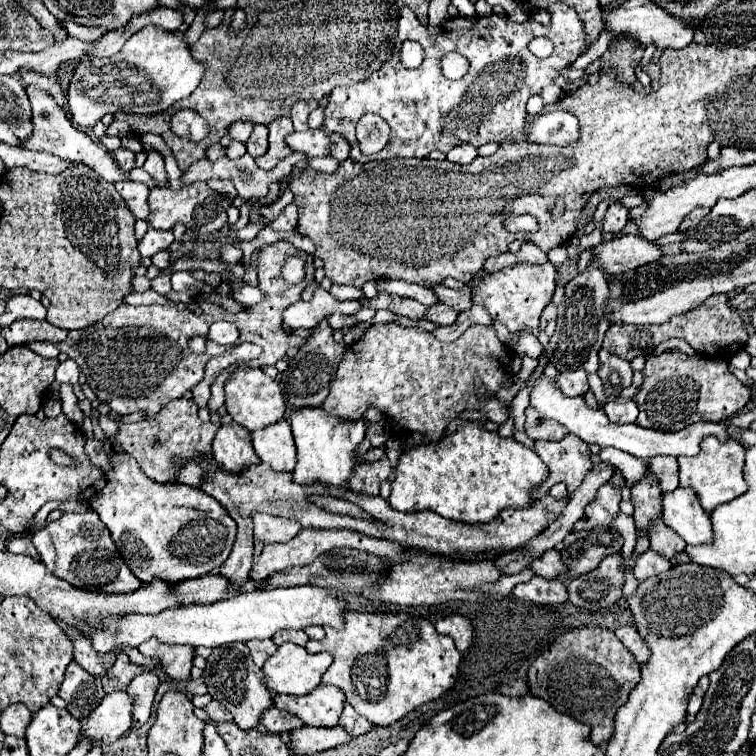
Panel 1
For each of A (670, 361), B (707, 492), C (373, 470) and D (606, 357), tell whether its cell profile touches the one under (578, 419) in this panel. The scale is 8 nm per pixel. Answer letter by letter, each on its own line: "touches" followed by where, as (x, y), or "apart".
A: touches (679, 429)
B: touches (701, 443)
C: apart
D: apart

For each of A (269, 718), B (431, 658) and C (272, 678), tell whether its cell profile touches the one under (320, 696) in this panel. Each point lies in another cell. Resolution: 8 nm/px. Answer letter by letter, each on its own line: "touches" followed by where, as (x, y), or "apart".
A: touches (289, 713)
B: touches (337, 687)
C: touches (299, 695)

